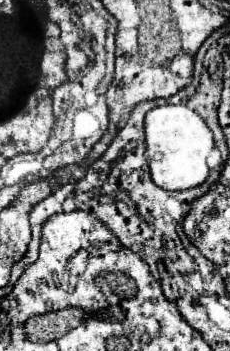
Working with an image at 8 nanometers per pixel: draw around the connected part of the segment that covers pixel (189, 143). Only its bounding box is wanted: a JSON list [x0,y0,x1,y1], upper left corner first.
[144,103,214,191]

